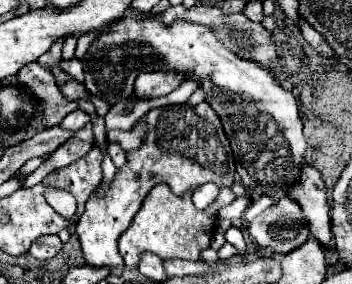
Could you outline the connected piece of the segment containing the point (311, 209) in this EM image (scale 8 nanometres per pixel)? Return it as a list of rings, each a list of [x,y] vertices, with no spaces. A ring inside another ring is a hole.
[[[312,165],[300,169],[300,181],[292,185],[290,197],[300,203],[312,235],[322,245],[330,245],[330,205],[326,199],[326,187],[320,177],[320,171]]]

